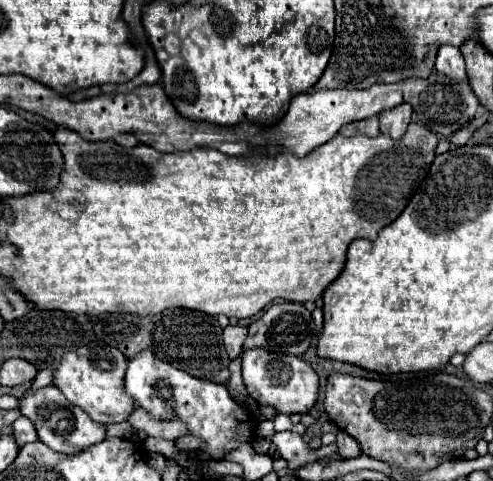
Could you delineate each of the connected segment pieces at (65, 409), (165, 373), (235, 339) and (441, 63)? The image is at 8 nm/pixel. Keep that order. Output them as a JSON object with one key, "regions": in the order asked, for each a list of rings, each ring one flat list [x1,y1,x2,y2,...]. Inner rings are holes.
{"regions":[[[48,385,32,395,24,395,20,399,20,411,22,411,22,415,26,415,28,419,34,421,36,431,38,431,38,439,44,441,50,449,54,449,58,453,74,455,74,453,80,453,80,451,106,439,104,425,92,421,80,407,66,401,64,395,54,385]],[[138,353,128,361,124,387,126,393,134,399,134,405,148,411,154,419,182,421,188,427,188,435,204,441,200,451,214,455,210,459,222,459,224,453,244,443,252,443,254,439,256,419,252,419,250,413,232,399,226,385,192,377,166,361,156,359,152,353]],[[228,325,228,327,224,329,224,333,222,333,222,341,224,341,226,353,228,353,230,359,236,359,236,357,242,353,242,345,244,345,246,335,248,335,246,327,240,327,240,325,236,325,236,327]],[[442,45,438,49,436,71,446,75,452,81,468,81,466,67,464,67,464,57,462,57,460,49,452,47,452,45]]]}

